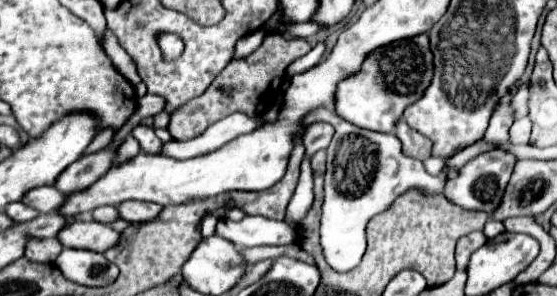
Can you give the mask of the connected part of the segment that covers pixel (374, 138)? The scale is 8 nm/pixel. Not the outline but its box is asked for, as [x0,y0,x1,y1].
[306,108,446,272]

